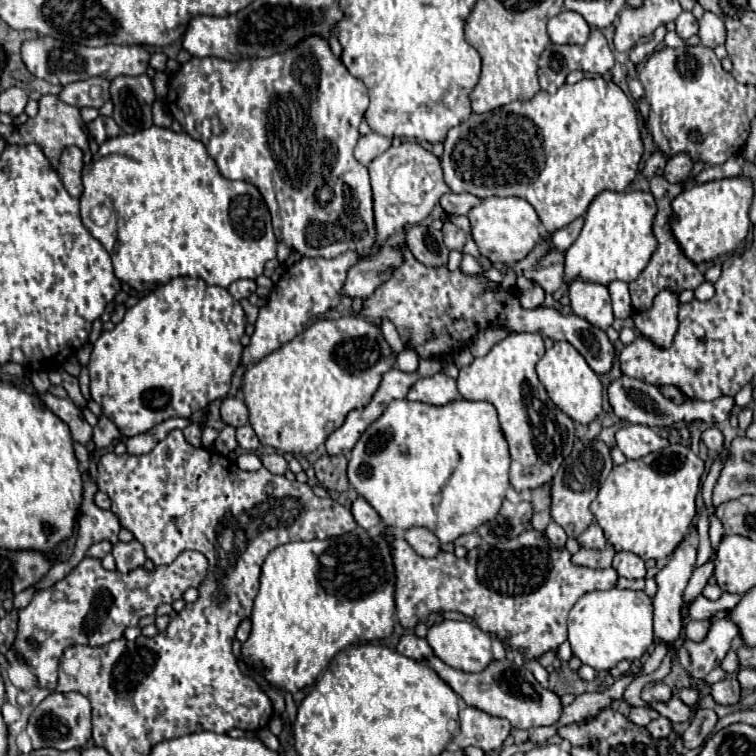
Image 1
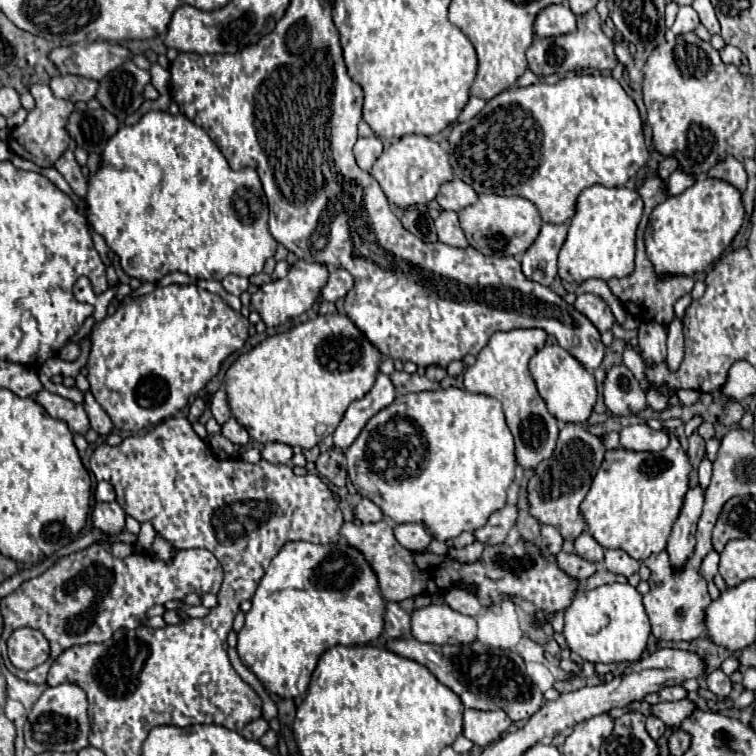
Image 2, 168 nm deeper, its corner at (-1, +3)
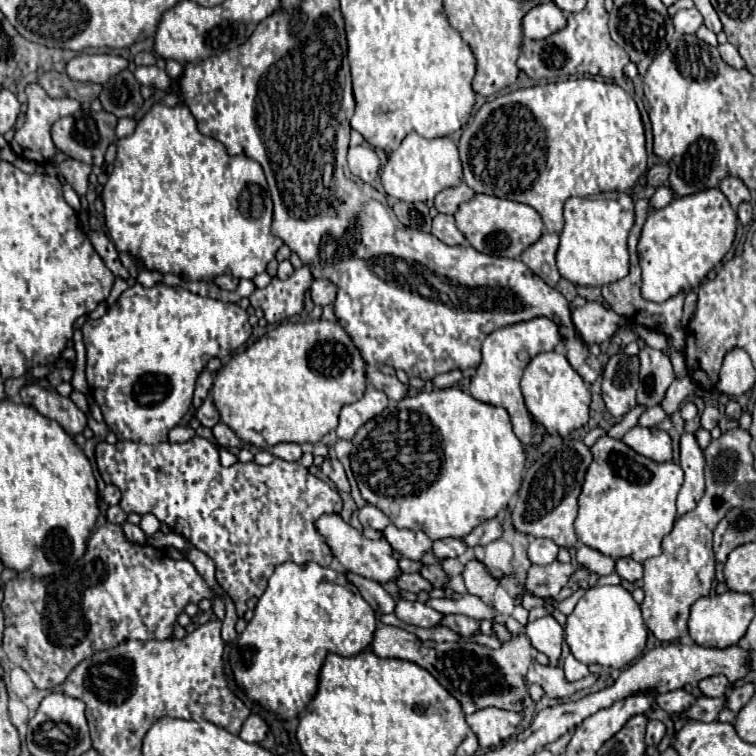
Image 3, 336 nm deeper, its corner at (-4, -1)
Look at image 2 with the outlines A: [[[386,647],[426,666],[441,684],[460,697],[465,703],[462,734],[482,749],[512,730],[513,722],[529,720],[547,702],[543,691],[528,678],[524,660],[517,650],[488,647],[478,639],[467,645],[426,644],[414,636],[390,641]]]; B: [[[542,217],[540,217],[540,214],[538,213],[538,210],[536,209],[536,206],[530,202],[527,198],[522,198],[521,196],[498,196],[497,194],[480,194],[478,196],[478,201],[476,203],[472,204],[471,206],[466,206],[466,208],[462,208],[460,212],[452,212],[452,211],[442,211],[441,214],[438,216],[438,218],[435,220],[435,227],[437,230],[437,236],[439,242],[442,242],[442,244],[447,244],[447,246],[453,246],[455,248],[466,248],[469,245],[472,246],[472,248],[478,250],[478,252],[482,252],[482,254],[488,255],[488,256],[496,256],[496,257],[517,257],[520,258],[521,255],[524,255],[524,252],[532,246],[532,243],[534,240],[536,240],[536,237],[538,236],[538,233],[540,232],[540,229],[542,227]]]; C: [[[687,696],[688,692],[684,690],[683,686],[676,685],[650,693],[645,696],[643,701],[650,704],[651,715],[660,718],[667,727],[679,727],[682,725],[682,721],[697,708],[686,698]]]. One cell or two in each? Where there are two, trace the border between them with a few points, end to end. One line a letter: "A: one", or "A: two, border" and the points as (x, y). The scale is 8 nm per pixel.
A: two, border (465, 709), (492, 710), (500, 708), (513, 721)
B: two, border (457, 213), (459, 225), (469, 244)
C: two, border (685, 698), (675, 701), (664, 700), (650, 705)

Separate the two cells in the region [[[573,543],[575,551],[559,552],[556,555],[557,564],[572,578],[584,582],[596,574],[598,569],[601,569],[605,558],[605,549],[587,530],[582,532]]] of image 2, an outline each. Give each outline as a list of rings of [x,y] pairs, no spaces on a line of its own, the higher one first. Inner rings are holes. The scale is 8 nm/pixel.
[[[587,530],[582,532],[576,540],[573,541],[576,554],[585,558],[585,560],[592,561],[592,563],[603,563],[605,558],[605,549],[604,547],[598,544],[598,541],[589,534]]]
[[[561,551],[556,555],[556,560],[560,569],[581,582],[596,574],[598,569],[602,567],[602,564],[592,563],[592,561],[578,556],[575,551],[571,553]]]

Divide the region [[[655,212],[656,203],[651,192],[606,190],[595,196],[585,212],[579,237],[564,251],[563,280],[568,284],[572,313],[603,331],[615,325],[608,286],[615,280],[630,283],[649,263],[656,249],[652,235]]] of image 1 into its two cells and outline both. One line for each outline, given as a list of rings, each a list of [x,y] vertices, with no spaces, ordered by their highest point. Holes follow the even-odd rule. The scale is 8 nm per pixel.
[[[606,190],[595,196],[585,212],[579,237],[564,251],[564,283],[581,279],[609,286],[615,280],[630,283],[637,279],[656,249],[652,235],[655,212],[656,203],[651,192]]]
[[[575,279],[568,284],[568,296],[572,313],[583,317],[591,325],[606,331],[615,325],[608,286]]]

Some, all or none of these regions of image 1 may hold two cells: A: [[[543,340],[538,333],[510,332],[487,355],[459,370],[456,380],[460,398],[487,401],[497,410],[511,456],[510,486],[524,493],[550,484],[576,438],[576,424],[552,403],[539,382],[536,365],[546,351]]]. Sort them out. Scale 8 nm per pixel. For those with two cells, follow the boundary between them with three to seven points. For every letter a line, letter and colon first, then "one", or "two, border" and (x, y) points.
A: one

